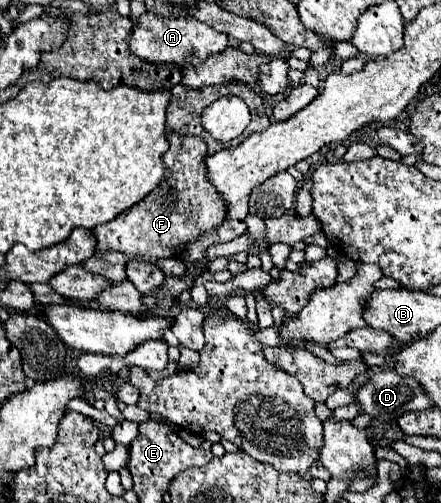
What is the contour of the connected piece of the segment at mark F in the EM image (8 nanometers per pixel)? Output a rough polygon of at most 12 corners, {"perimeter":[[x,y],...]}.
{"perimeter":[[168,132],[164,184],[96,226],[96,254],[174,258],[222,224],[202,136]]}

